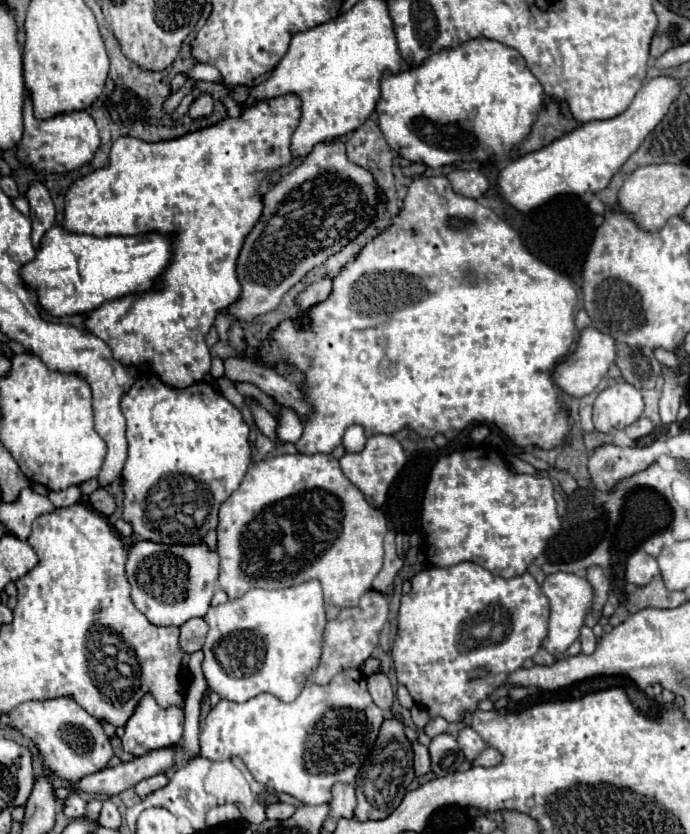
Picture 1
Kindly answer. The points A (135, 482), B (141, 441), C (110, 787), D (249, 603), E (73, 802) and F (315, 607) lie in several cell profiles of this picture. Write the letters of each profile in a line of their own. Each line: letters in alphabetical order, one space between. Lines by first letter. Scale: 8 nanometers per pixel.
A B
C
D F
E

